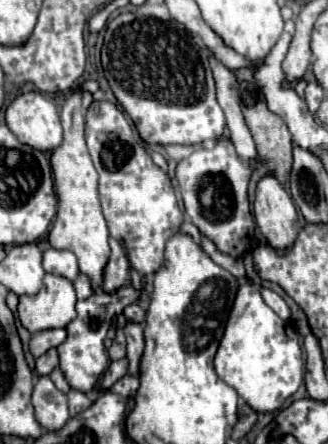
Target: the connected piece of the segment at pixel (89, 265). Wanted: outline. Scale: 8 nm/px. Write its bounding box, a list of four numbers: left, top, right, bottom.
[49,93,110,289]

